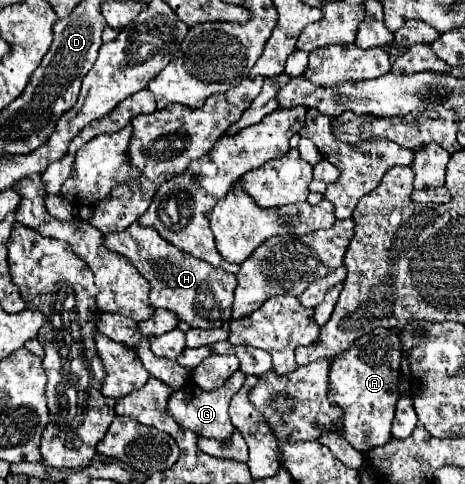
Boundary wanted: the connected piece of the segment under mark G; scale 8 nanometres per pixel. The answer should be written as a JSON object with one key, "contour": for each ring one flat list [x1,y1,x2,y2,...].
{"contour":[[236,370,226,380,226,384,214,392,204,392,196,386,186,386,182,390,176,390,168,400,168,412,182,428,194,432,196,436,214,438,214,440,220,440,222,444,228,444,228,440,232,438,232,432,234,432,234,426,232,426,230,414,228,414,228,406,230,406,230,398,244,386,244,380,246,380,246,374]]}

